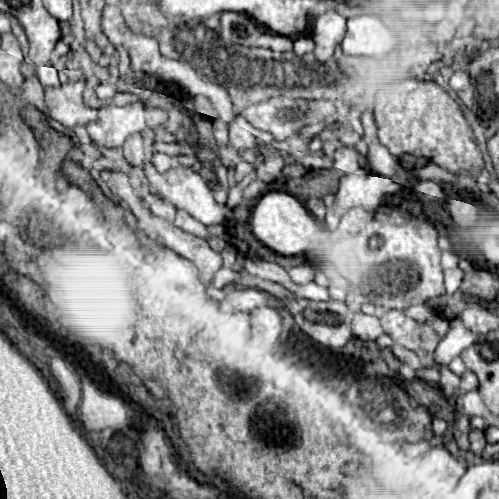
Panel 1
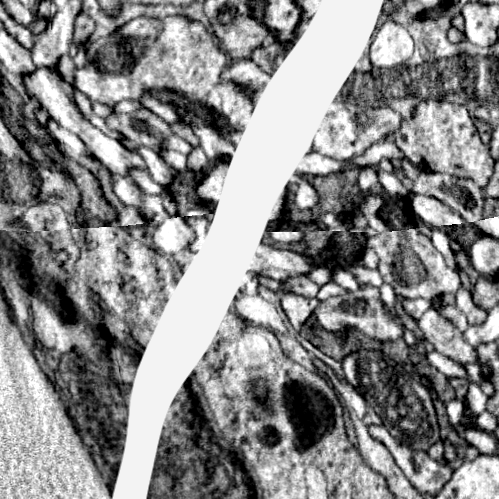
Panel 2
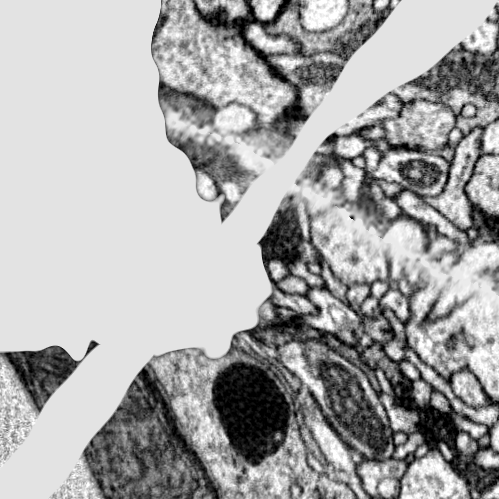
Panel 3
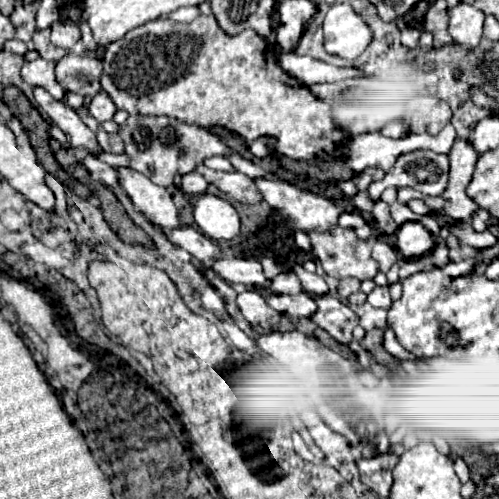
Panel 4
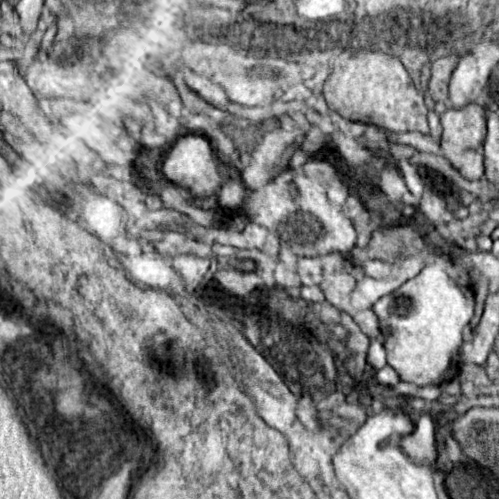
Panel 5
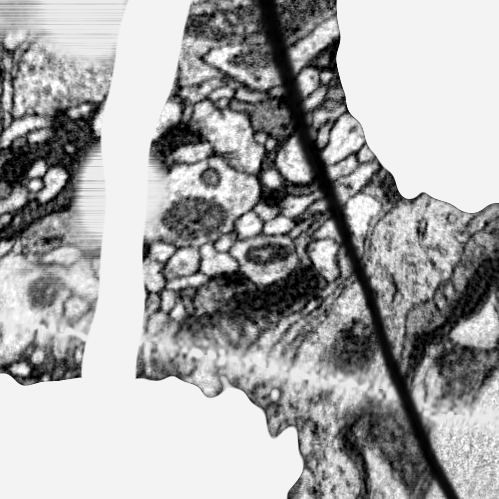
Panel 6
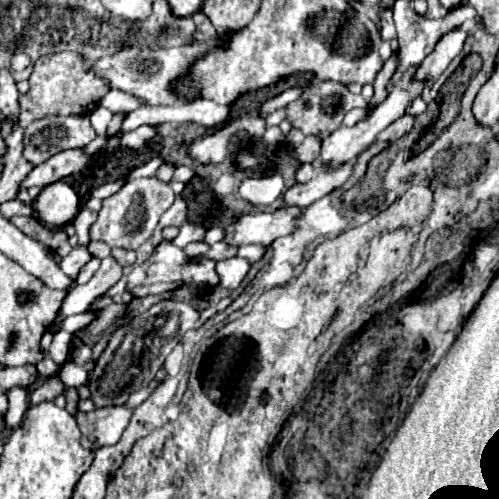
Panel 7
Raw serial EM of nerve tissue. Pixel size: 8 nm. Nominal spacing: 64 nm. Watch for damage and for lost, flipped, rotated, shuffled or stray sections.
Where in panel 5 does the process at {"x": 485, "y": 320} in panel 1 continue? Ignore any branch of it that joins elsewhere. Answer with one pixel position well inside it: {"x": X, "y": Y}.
{"x": 374, "y": 270}

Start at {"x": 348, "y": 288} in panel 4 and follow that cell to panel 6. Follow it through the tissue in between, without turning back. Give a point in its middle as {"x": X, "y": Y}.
{"x": 183, "y": 262}

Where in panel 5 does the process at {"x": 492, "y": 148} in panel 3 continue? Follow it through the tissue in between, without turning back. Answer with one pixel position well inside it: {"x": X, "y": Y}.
{"x": 472, "y": 72}

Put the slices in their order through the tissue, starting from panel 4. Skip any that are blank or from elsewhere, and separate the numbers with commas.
4, 3, 7, 2, 5, 6, 1

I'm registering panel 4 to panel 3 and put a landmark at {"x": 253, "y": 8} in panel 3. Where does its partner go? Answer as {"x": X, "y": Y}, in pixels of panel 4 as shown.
{"x": 277, "y": 35}

